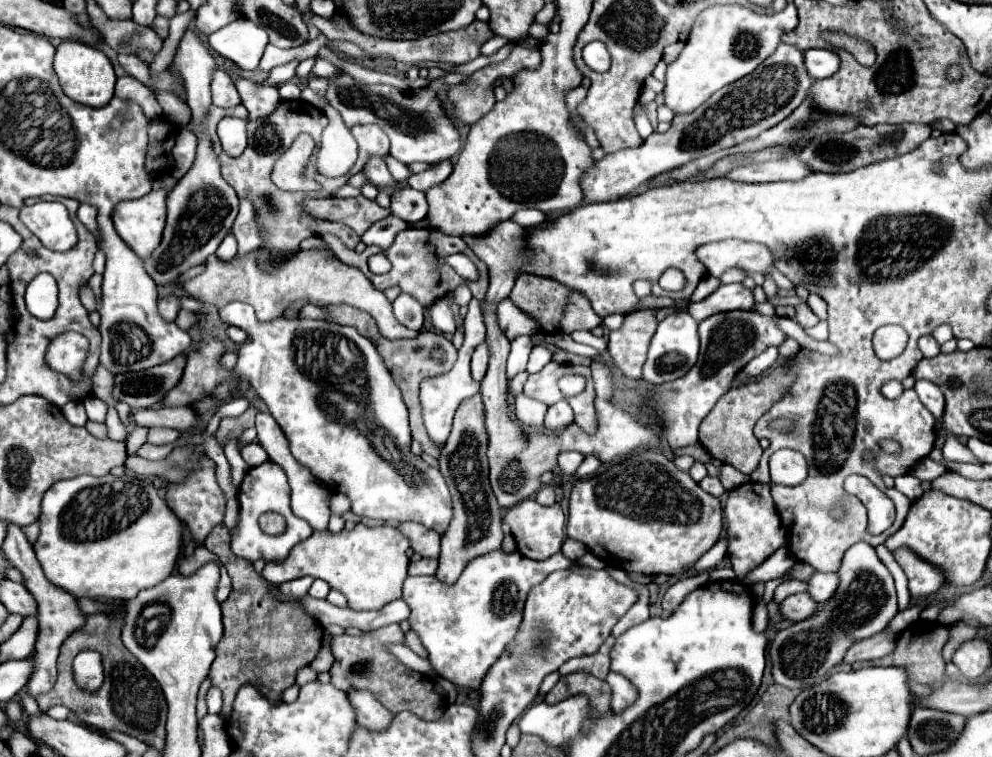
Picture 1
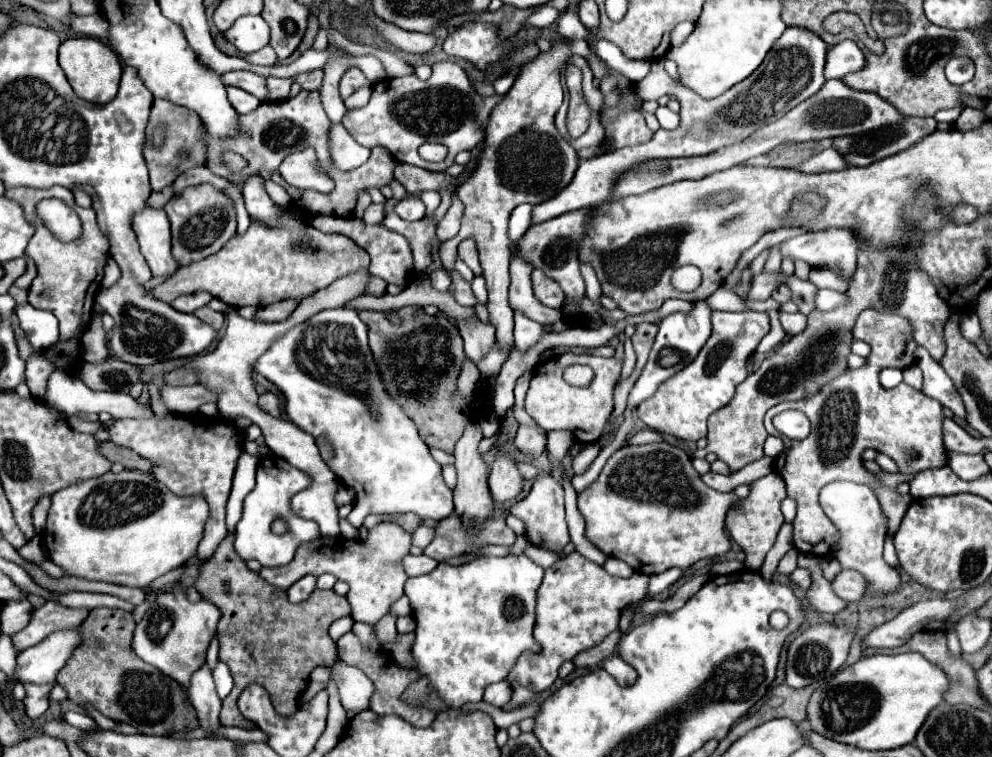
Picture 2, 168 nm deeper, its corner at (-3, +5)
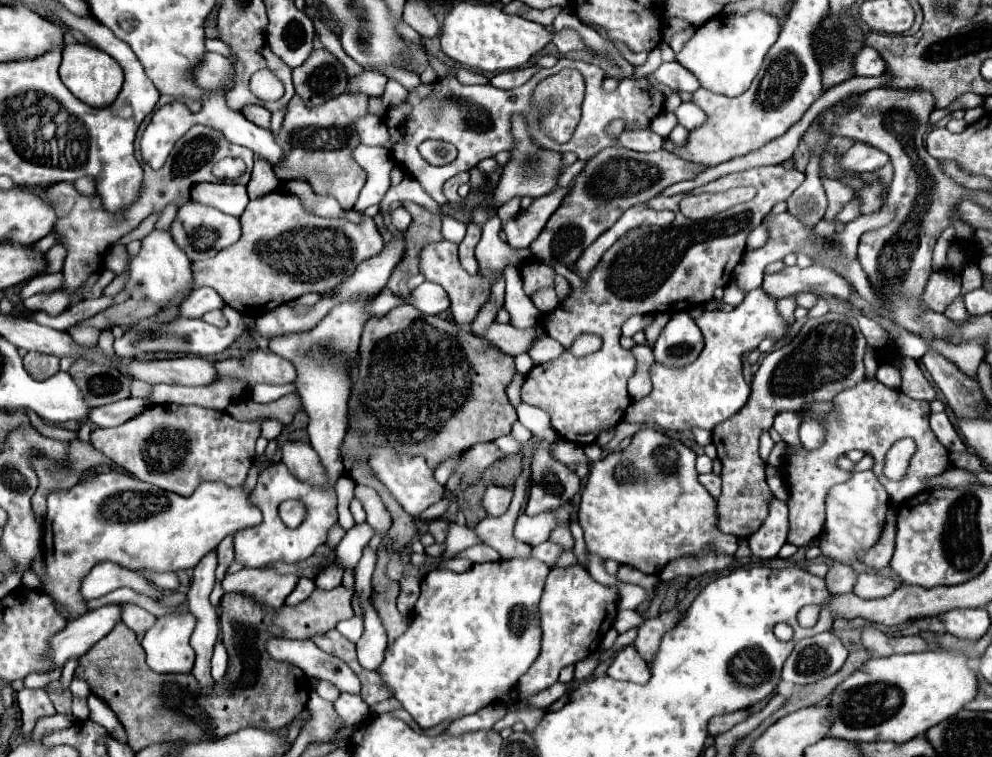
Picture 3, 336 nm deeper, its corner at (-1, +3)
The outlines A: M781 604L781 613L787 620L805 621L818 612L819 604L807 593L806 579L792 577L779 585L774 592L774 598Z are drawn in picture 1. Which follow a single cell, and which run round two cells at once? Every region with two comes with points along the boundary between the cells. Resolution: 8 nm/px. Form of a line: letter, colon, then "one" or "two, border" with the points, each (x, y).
A: two, border (806, 592), (796, 592), (780, 603)

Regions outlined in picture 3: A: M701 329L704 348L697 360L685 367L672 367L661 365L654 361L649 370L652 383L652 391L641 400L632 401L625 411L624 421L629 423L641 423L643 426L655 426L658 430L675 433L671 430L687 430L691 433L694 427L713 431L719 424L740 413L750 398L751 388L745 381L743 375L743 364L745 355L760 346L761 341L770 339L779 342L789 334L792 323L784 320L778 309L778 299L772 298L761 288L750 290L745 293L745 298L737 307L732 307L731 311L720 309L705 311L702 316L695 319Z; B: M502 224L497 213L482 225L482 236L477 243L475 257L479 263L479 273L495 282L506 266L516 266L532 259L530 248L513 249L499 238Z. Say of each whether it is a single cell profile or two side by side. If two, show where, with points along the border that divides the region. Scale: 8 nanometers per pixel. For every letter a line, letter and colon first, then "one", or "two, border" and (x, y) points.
A: one
B: one

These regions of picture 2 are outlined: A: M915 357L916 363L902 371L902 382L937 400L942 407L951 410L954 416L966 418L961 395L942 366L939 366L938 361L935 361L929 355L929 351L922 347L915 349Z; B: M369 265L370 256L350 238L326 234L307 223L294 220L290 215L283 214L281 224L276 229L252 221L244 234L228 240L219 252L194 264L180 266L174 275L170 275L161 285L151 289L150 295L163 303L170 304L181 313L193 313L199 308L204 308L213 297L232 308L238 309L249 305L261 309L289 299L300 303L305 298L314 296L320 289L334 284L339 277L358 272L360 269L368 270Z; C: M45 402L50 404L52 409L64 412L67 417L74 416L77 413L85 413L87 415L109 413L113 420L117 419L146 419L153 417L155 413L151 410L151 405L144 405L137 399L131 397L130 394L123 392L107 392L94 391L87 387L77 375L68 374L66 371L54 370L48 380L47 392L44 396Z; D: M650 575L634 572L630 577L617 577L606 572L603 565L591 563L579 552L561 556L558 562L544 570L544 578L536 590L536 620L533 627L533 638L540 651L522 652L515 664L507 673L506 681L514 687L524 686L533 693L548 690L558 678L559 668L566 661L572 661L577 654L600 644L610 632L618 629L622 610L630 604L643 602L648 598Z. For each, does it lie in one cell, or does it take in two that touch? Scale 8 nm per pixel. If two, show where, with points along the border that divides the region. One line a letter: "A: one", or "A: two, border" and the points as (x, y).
A: two, border (916, 363), (922, 375), (922, 390)
B: two, border (213, 296), (208, 291), (194, 291), (181, 294), (169, 303)
C: one
D: one

